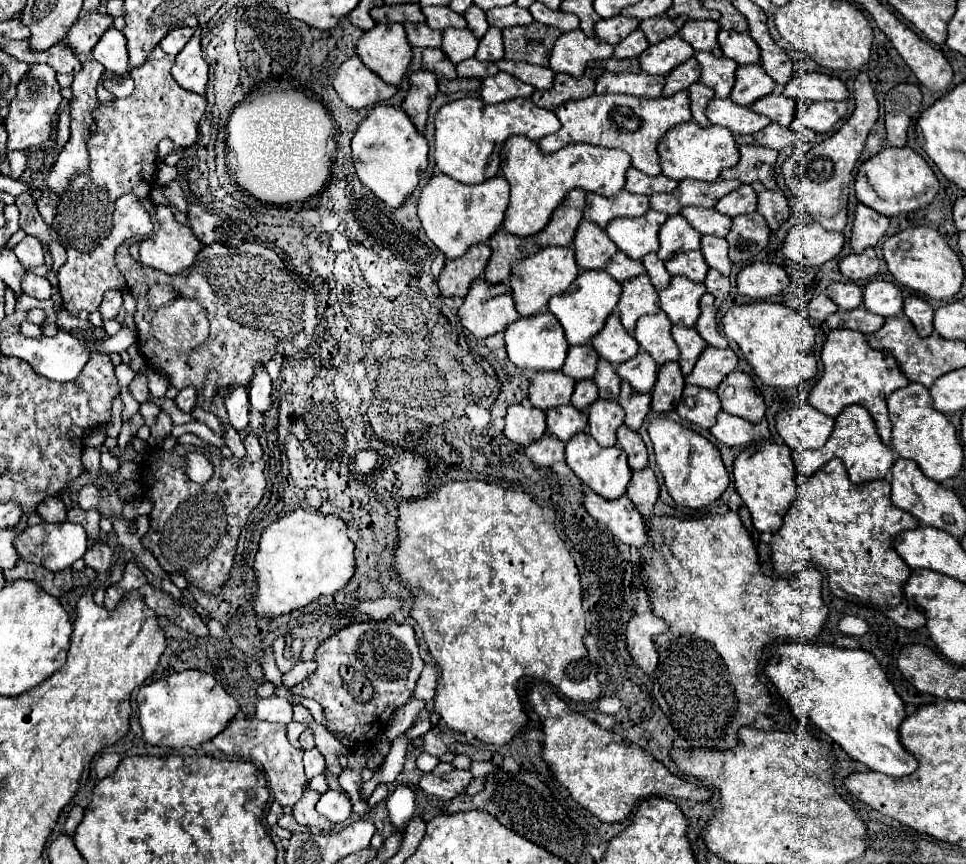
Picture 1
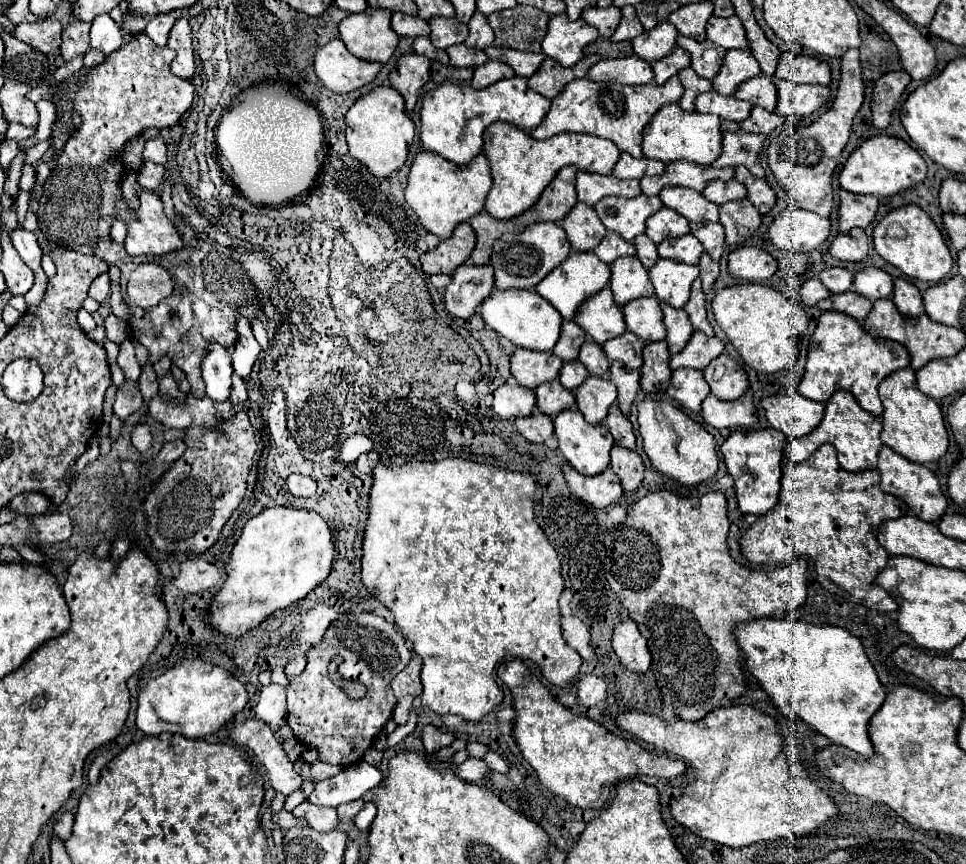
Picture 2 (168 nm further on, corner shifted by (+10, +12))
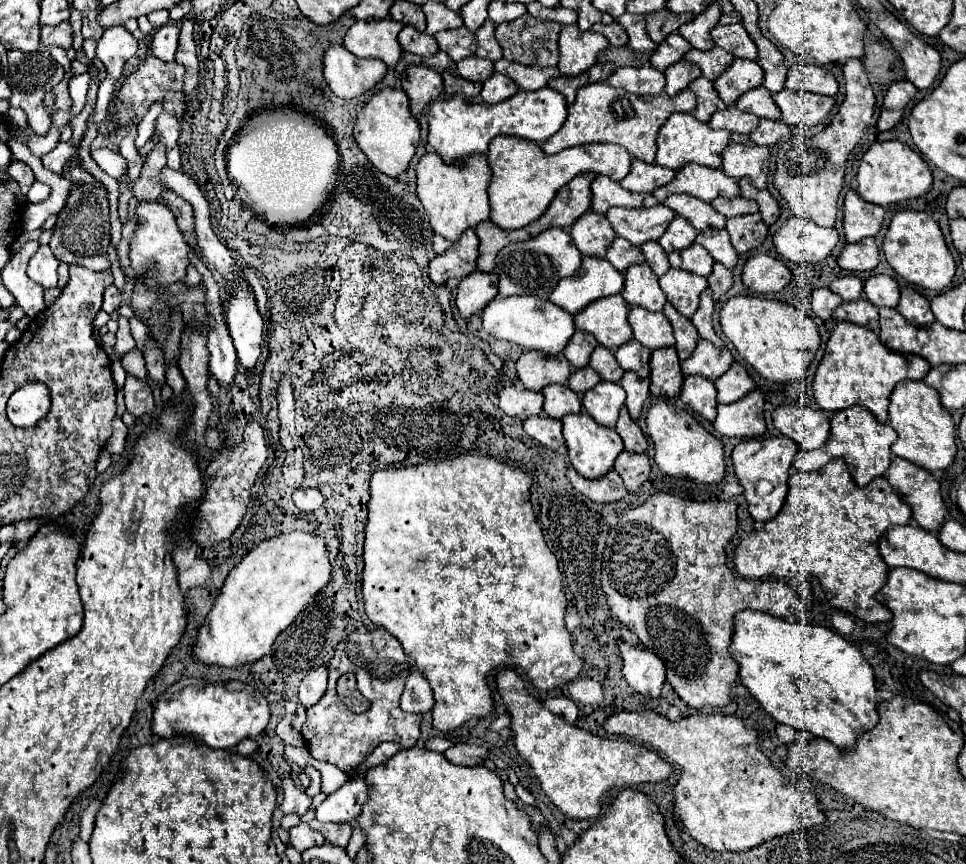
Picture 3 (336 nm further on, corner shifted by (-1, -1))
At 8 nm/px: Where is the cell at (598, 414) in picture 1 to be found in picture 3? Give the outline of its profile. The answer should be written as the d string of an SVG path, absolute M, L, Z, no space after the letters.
M598 382L596 388L584 394L582 406L584 410L600 424L606 428L614 428L620 410L624 408L626 402L626 392L622 390L620 384L614 382Z

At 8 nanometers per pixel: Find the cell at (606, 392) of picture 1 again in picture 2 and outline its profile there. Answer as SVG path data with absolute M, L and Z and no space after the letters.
M585 341L583 347L581 347L581 353L579 353L579 361L587 367L587 371L591 375L597 375L597 377L605 377L609 373L609 359L607 355L603 355L603 347L595 341Z

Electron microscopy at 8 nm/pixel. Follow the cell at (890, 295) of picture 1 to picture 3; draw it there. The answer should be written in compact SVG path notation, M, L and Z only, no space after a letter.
M884 274L868 278L866 284L864 284L864 294L878 308L880 306L896 308L898 300L900 300L898 282L894 278L890 278L890 276L884 276Z

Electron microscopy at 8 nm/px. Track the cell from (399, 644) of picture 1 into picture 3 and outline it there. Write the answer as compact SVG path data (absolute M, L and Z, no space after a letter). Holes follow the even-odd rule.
M386 628L352 632L340 640L334 658L328 664L328 672L328 688L318 704L306 710L306 722L302 726L302 736L312 758L330 762L342 772L352 772L358 770L382 742L398 742L404 748L416 746L420 738L422 714L408 714L400 708L400 696L412 670L402 644ZM346 672L356 674L358 690L372 704L364 714L348 712L336 694L336 680Z

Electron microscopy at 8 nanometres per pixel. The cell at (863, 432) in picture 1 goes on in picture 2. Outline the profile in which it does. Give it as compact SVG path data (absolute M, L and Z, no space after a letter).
M835 391L831 399L825 403L825 417L817 429L813 429L809 435L791 439L789 445L785 447L785 455L791 461L803 461L807 459L815 449L819 449L823 443L831 443L837 449L839 465L845 471L865 471L865 469L875 469L877 467L877 455L879 449L883 447L879 433L881 433L881 419L873 417L871 413L863 411L855 397L847 391Z

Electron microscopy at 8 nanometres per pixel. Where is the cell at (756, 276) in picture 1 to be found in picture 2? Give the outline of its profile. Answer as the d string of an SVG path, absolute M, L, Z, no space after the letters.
M739 247L729 253L729 273L749 283L761 283L777 271L777 261L759 247Z

